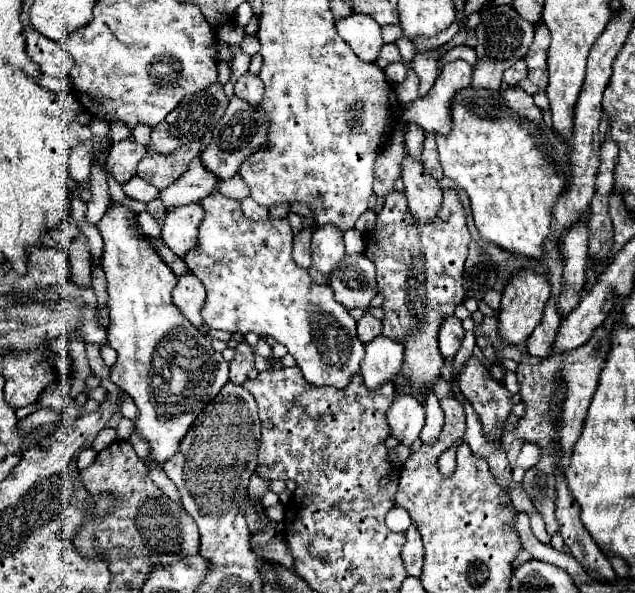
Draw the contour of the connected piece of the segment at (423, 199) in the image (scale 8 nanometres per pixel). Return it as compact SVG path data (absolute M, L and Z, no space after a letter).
M406 154L402 162L402 182L412 216L416 216L420 224L432 220L440 210L442 190L438 182L424 172L420 160L414 160L410 154Z

